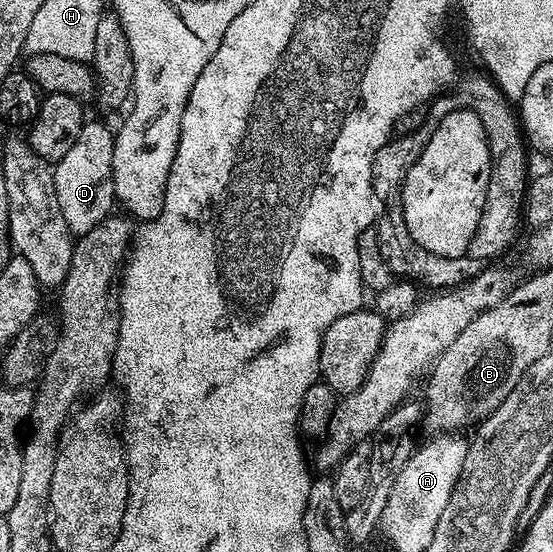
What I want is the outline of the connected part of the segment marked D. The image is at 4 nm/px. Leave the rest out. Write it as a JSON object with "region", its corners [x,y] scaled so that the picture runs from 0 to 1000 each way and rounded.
{"region":[[[159,219],[139,261],[118,275],[110,292],[98,295],[103,370],[110,370],[110,391],[125,406],[130,426],[148,428],[163,420],[203,386],[201,371],[210,371],[208,335],[204,333],[204,268],[208,243],[186,221]]]}

